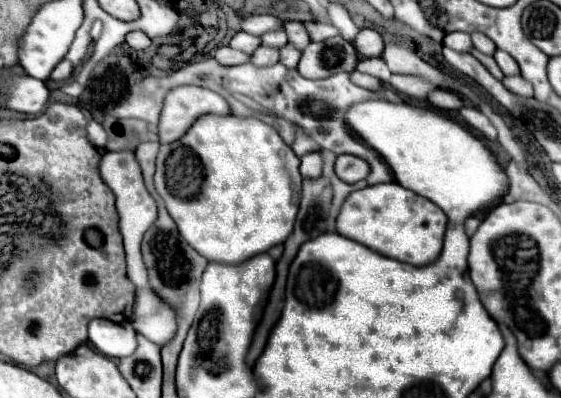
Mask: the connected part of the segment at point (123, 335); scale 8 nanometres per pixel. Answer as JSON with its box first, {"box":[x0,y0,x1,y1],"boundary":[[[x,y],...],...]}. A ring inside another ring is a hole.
{"box":[88,319,136,357],"boundary":[[[92,319],[88,325],[90,343],[106,357],[128,357],[136,349],[136,331],[130,323]]]}

